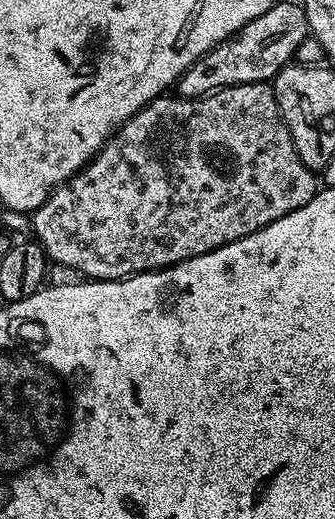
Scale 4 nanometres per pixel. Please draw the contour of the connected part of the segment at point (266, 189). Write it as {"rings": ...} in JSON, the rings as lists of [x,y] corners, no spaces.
{"rings":[[[271,83],[239,84],[193,100],[179,94],[165,94],[152,100],[138,114],[127,120],[104,145],[99,156],[95,156],[82,171],[75,172],[69,180],[57,186],[46,198],[46,202],[42,202],[42,206],[38,206],[36,211],[31,213],[30,220],[33,230],[36,231],[35,239],[51,263],[53,260],[64,268],[73,268],[74,271],[81,272],[81,277],[90,280],[124,280],[127,276],[136,276],[139,272],[156,272],[159,268],[168,268],[172,264],[198,258],[270,226],[270,222],[306,206],[306,202],[316,196],[318,180],[316,184],[315,179],[317,180],[317,177],[312,169],[306,167],[302,158],[298,158],[298,150],[294,150],[294,142],[280,116]]]}

